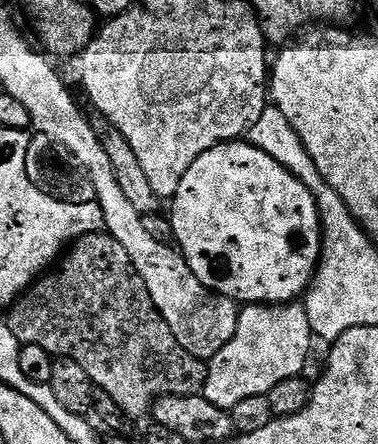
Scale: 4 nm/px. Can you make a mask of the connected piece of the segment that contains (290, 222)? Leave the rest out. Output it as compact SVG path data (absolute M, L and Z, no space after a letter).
M248 141L219 143L212 147L211 150L203 153L193 162L191 169L187 169L187 173L183 173L183 181L179 181L179 189L173 194L171 206L173 206L171 222L176 246L185 256L191 273L195 273L195 277L199 277L201 284L208 287L210 292L225 295L238 304L248 305L250 303L291 303L300 300L309 290L309 282L312 281L313 275L317 271L317 262L321 259L321 237L323 234L321 214L311 189L307 189L307 185L303 185L303 181L299 181L299 177L295 177L279 161L275 161L275 157L263 153L263 149L254 147Z

